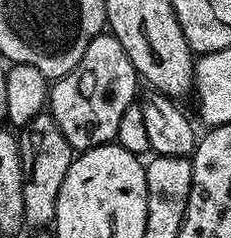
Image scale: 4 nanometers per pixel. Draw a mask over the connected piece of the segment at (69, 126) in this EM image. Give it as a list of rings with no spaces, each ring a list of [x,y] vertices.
[[[104,32],[96,35],[89,44],[89,48],[85,48],[85,56],[81,56],[79,63],[64,78],[54,79],[50,83],[49,113],[59,125],[65,140],[69,140],[72,151],[92,150],[95,146],[106,146],[116,141],[121,116],[137,98],[135,82],[137,83],[137,75],[125,48],[121,48],[114,34]]]

